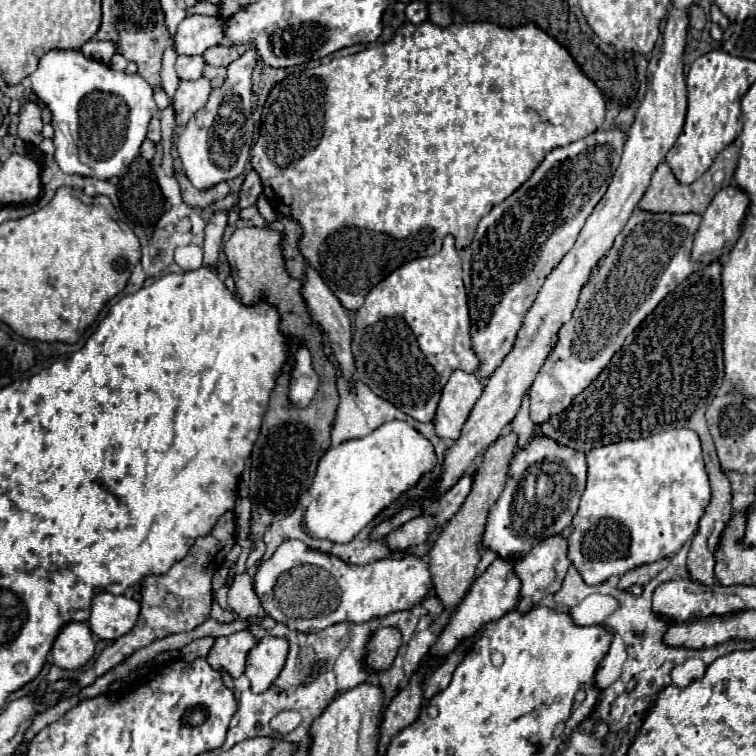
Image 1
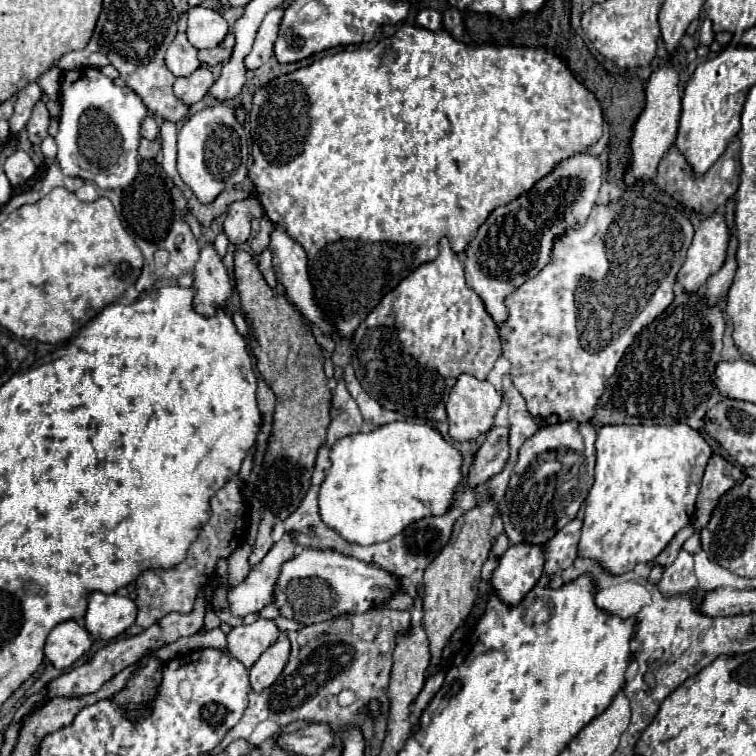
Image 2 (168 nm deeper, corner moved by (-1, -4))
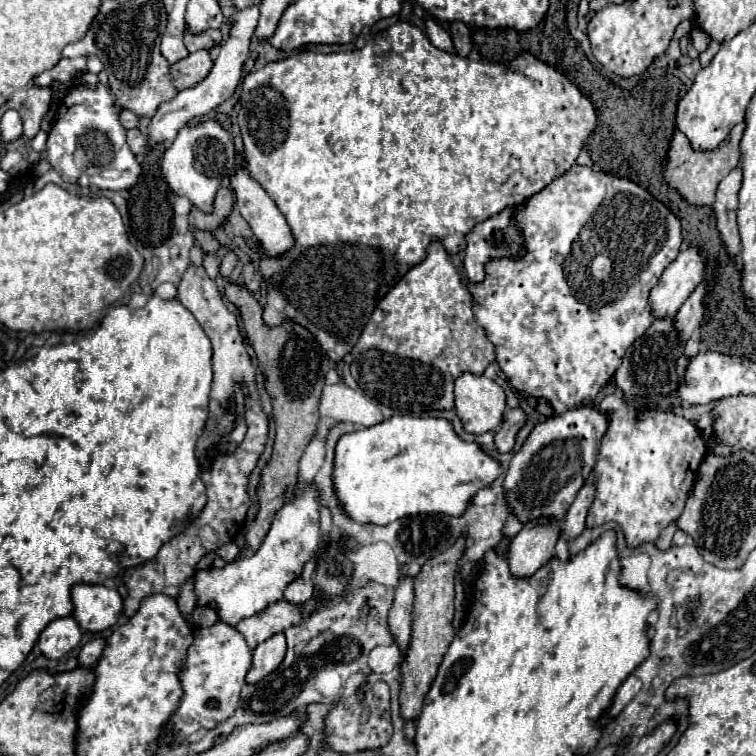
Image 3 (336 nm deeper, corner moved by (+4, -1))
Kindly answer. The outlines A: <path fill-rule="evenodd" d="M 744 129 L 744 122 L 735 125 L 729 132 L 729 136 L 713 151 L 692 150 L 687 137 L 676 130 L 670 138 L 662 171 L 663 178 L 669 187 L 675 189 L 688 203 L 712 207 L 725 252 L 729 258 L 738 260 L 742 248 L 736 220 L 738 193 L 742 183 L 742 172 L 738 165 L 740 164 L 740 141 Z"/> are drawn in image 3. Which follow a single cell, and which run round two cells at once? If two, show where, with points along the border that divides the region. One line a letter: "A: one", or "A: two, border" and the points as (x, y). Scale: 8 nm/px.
A: two, border (737, 166), (718, 183), (712, 206)

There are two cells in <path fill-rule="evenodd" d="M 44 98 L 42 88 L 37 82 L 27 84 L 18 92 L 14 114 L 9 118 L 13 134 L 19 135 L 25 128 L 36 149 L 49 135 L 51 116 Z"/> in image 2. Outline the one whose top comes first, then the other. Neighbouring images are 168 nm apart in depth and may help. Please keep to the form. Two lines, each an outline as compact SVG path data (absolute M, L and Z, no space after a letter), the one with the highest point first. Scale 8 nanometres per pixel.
M37 82L27 84L23 90L18 92L14 114L9 118L13 134L19 135L24 128L26 129L26 123L28 123L36 102L44 98L42 88Z
M40 99L36 102L34 108L32 109L31 116L28 119L28 123L26 123L28 138L31 144L35 145L36 149L38 149L42 140L49 135L50 122L51 116L45 100Z

